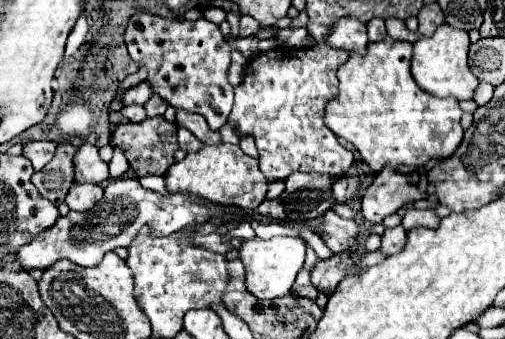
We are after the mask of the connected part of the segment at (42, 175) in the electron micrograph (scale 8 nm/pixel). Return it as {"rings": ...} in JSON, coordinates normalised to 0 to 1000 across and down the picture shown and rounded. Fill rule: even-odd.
{"rings":[[[119,422],[111,434],[107,469],[87,487],[83,504],[63,516],[63,540],[79,563],[83,581],[103,593],[107,605],[119,605],[131,587],[135,558],[147,540],[147,457],[150,428],[143,422]]]}

